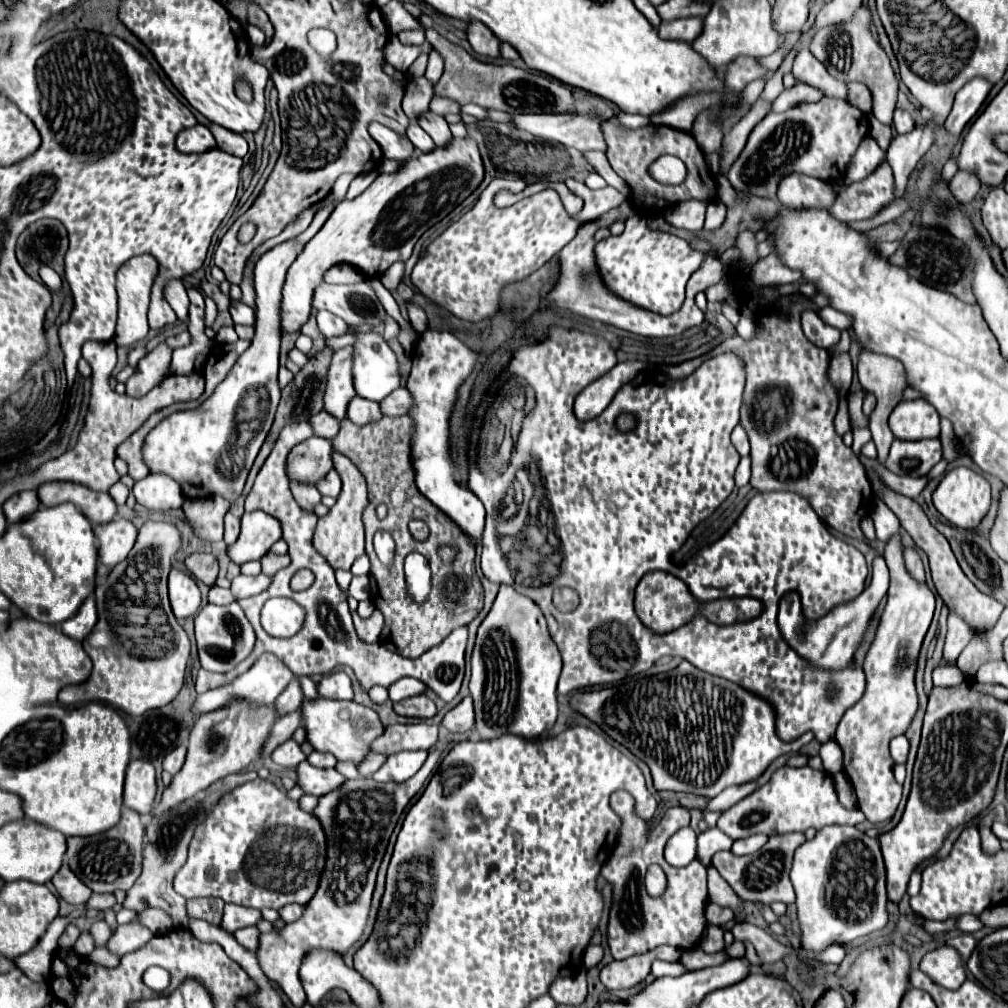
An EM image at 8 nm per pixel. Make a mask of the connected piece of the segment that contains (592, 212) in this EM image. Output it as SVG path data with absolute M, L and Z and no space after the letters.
M567 179L565 183L575 195L579 195L585 201L583 209L575 217L576 220L587 221L595 219L595 217L607 213L609 209L613 209L613 207L617 207L617 205L621 205L625 201L621 197L621 193L617 189L613 189L613 187L605 187L605 189L593 191L585 183L575 181L575 179Z

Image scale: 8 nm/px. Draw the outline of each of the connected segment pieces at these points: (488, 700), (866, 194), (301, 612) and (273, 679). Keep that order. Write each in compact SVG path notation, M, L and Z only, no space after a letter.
M501 585L497 599L483 619L471 657L471 681L469 691L475 703L477 731L481 739L495 739L503 733L515 733L527 739L539 737L547 727L553 727L557 719L557 679L561 673L561 655L553 639L549 637L545 617L541 609L525 595L517 593L511 585Z
M883 163L873 175L843 189L829 209L839 221L865 221L873 219L883 207L895 201L893 171Z
M269 599L261 611L261 625L273 637L291 637L305 623L305 609L293 599Z
M261 655L261 657L255 661L255 665L253 665L247 673L239 675L233 683L223 685L223 687L217 687L217 689L211 689L211 691L199 695L193 707L195 707L195 711L201 715L201 713L215 711L215 709L219 709L219 707L225 707L225 705L227 705L231 699L235 699L235 697L241 697L241 699L247 699L247 701L253 701L253 703L259 703L259 705L267 705L267 703L273 703L273 701L279 697L279 693L289 685L289 681L291 681L293 677L295 677L295 675L291 673L291 669L289 669L281 659L277 659L277 657L273 657L273 655Z

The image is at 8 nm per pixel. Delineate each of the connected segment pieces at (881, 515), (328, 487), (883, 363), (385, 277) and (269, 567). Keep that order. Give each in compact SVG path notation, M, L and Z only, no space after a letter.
M883 501L875 503L875 509L873 509L871 517L875 521L875 533L877 533L879 541L889 541L889 537L893 537L893 533L899 535L901 525L899 525L897 517L883 505Z
M337 471L327 473L327 477L317 485L321 495L331 495L331 497L339 497L341 493L341 477Z
M861 351L861 357L859 357L859 365L857 365L857 375L859 375L859 381L863 385L863 389L867 393L873 393L877 397L877 407L875 411L871 413L869 417L869 429L873 433L873 441L877 445L877 461L885 461L885 457L889 455L889 447L893 443L893 433L889 429L889 415L891 411L895 409L895 405L899 403L899 397L901 397L901 391L907 387L905 385L905 371L903 371L903 365L899 361L893 361L891 357L885 357L885 355L877 355L877 353L869 353L869 351Z
M395 261L379 279L381 279L381 283L383 283L387 289L393 289L393 287L397 287L397 285L401 283L403 273L405 273L405 263L403 263L403 261Z
M267 553L263 559L263 573L267 575L275 575L275 571L283 569L289 565L289 555L273 555L273 553Z

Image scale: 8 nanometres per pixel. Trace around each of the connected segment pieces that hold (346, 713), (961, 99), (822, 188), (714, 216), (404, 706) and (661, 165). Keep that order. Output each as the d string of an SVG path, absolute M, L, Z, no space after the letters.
M329 699L305 701L301 711L303 711L303 725L307 729L307 741L317 751L335 755L337 761L351 761L355 765L363 763L371 753L371 743L385 731L379 715L371 707L359 705L355 701L329 701Z
M973 79L969 81L955 97L955 105L953 111L949 113L947 121L945 121L945 129L949 135L959 137L963 127L971 121L971 117L981 109L985 97L991 91L991 83L985 79Z
M789 173L781 179L777 197L781 205L791 209L805 209L805 207L831 207L835 201L835 191L825 181L815 177L805 177L801 173Z
M711 202L706 210L703 229L705 231L717 231L717 229L721 229L721 225L723 225L726 218L726 213L726 206L722 202Z
M425 695L403 699L403 701L395 703L393 707L395 707L395 713L399 713L399 715L419 717L419 719L429 719L429 717L435 717L435 713L437 713L435 703Z
M663 155L659 157L653 165L649 167L651 176L664 184L679 185L687 177L685 163L673 155Z

